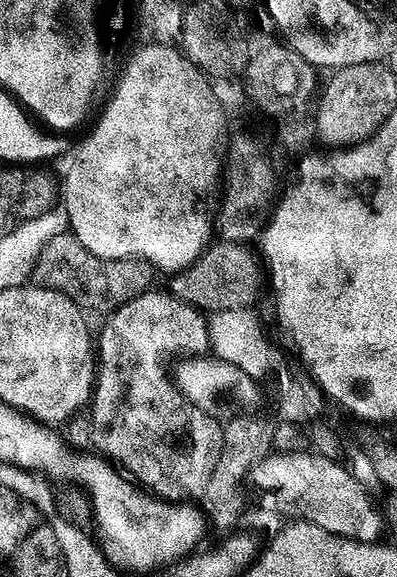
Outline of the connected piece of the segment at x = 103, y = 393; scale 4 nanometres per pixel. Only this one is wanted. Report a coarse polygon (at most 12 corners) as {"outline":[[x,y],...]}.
{"outline":[[168,291],[112,310],[88,414],[98,454],[148,492],[204,494],[222,422],[161,366],[210,348]]}

